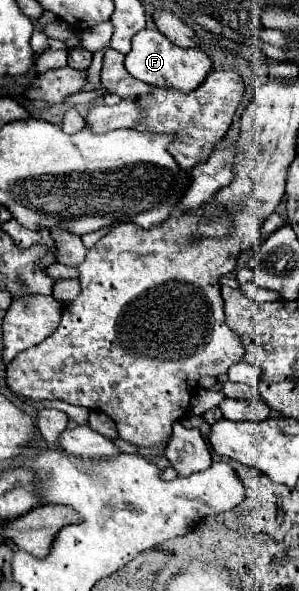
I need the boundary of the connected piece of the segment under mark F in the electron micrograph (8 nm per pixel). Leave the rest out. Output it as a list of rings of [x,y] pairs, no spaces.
[[[143,29],[133,37],[133,49],[125,55],[125,69],[135,79],[151,87],[173,87],[177,91],[193,91],[211,73],[213,63],[203,49],[181,49],[157,29]]]

